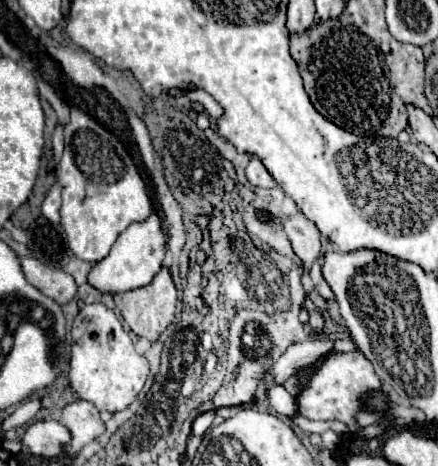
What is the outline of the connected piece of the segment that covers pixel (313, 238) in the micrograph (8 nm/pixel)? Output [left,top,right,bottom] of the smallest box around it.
[284,212,320,272]

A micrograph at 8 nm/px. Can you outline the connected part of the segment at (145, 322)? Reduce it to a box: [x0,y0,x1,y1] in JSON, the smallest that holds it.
[114,268,176,342]

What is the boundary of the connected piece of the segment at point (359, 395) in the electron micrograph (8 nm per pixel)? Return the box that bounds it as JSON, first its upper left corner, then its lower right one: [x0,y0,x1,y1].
[298,352,380,430]

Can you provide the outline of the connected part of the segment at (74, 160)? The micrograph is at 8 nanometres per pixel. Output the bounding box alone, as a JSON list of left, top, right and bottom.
[56,108,152,264]

